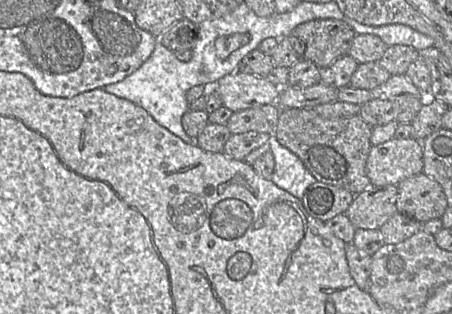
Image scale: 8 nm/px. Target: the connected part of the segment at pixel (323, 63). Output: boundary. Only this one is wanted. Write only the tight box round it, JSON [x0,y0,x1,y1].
[291,19,356,68]

